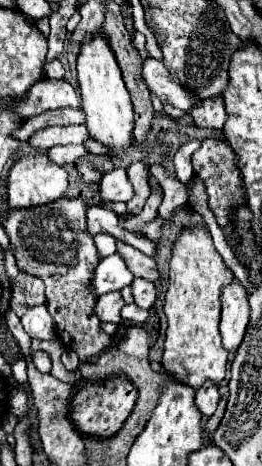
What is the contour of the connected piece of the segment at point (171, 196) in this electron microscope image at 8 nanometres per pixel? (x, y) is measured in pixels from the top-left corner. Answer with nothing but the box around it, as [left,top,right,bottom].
[151,164,189,220]

